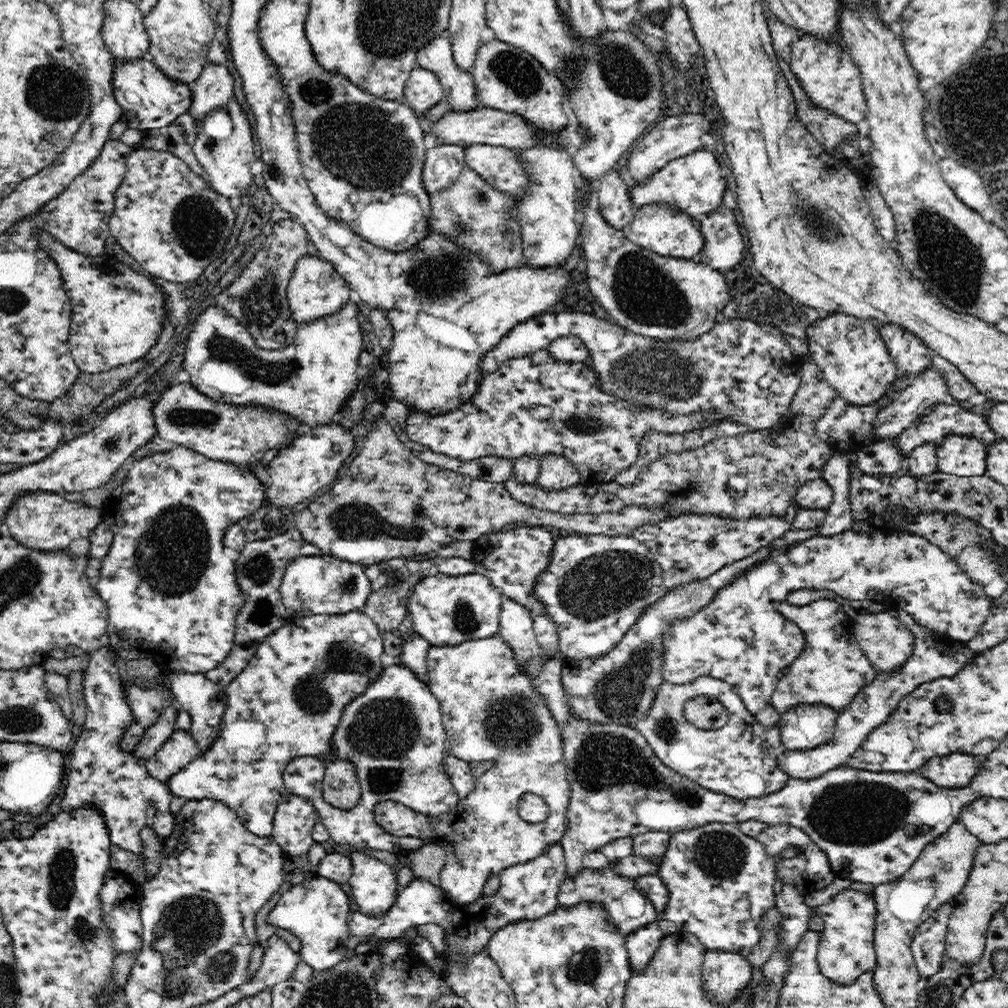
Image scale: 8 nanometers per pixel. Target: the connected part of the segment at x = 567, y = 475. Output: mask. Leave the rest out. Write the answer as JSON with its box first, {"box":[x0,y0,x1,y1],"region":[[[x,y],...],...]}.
{"box":[537,456,578,493],"region":[[[548,456],[540,461],[537,485],[546,493],[560,492],[560,490],[566,490],[578,484],[578,471],[568,462],[568,459],[560,456]]]}

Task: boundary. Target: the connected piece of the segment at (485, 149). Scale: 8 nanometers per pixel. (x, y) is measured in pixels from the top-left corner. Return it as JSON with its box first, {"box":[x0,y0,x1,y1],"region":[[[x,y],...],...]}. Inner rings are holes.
{"box":[467,145,527,198],"region":[[[467,145],[467,165],[498,189],[517,198],[525,189],[527,177],[514,159],[512,150],[490,145]]]}

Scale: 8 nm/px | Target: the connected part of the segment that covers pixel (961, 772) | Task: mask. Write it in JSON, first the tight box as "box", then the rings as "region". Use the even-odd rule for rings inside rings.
{"box":[920,754,981,789],"region":[[[961,754],[935,758],[920,768],[920,775],[938,787],[960,789],[971,782],[981,761]]]}

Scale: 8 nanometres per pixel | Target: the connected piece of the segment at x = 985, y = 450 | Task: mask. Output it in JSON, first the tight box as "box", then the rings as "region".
{"box":[936,434,989,477],"region":[[[946,434],[936,445],[937,472],[957,477],[987,474],[989,447],[975,436]]]}

